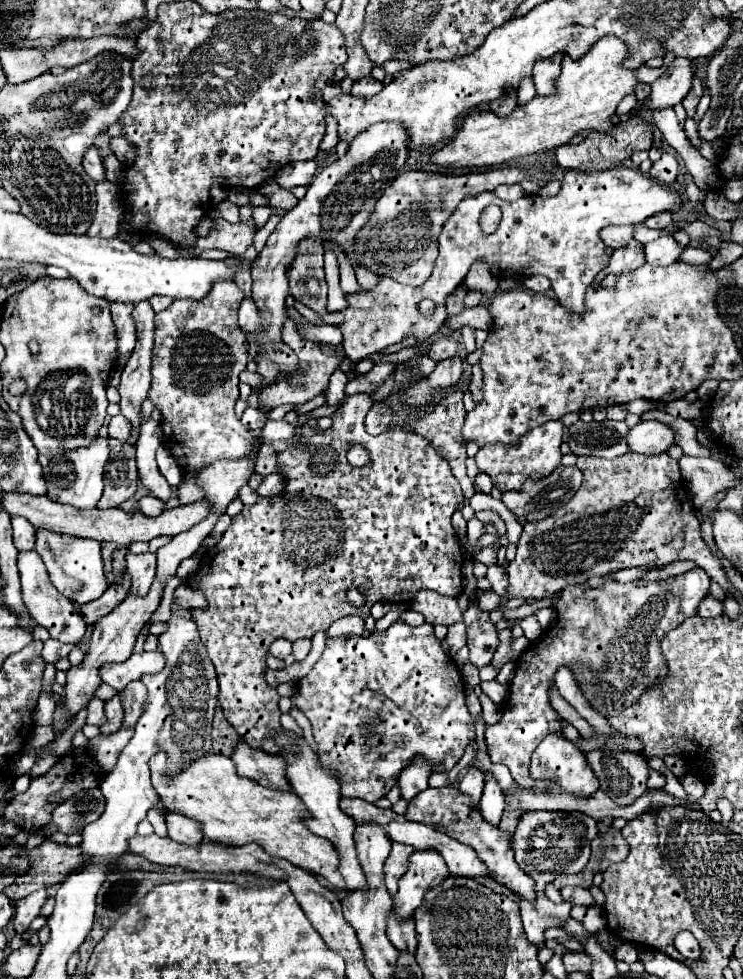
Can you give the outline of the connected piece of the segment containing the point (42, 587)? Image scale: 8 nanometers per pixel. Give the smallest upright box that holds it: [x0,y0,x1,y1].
[19,550,87,644]

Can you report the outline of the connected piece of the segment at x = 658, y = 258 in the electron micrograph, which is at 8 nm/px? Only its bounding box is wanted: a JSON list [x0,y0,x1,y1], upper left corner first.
[645,234,685,266]

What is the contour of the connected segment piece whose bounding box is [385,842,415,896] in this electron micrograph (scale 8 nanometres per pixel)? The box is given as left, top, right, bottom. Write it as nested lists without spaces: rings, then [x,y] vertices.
[[[393,842],[393,850],[385,862],[385,882],[387,882],[387,890],[391,896],[397,892],[397,880],[405,874],[405,868],[409,866],[409,856],[413,852],[415,852],[413,848]]]

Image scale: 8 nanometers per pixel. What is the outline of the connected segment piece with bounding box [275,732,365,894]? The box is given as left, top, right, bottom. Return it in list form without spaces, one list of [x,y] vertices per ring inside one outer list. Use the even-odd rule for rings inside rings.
[[[279,732],[275,734],[275,742],[281,744],[285,748],[285,754],[281,754],[287,762],[287,778],[295,790],[295,794],[303,800],[303,804],[307,806],[307,810],[311,812],[311,818],[305,820],[305,826],[315,832],[317,836],[323,836],[327,840],[331,840],[341,856],[341,864],[339,864],[339,872],[341,876],[345,878],[347,882],[347,894],[355,892],[357,888],[365,888],[365,874],[359,866],[359,860],[357,860],[357,852],[355,852],[355,840],[353,840],[353,828],[355,828],[355,822],[341,812],[339,808],[339,800],[341,800],[341,794],[339,794],[339,780],[337,780],[337,774],[335,772],[329,772],[323,768],[319,756],[309,748],[309,744],[305,740],[299,740],[299,746],[301,746],[301,754],[293,754],[291,752],[291,736],[289,732]]]

